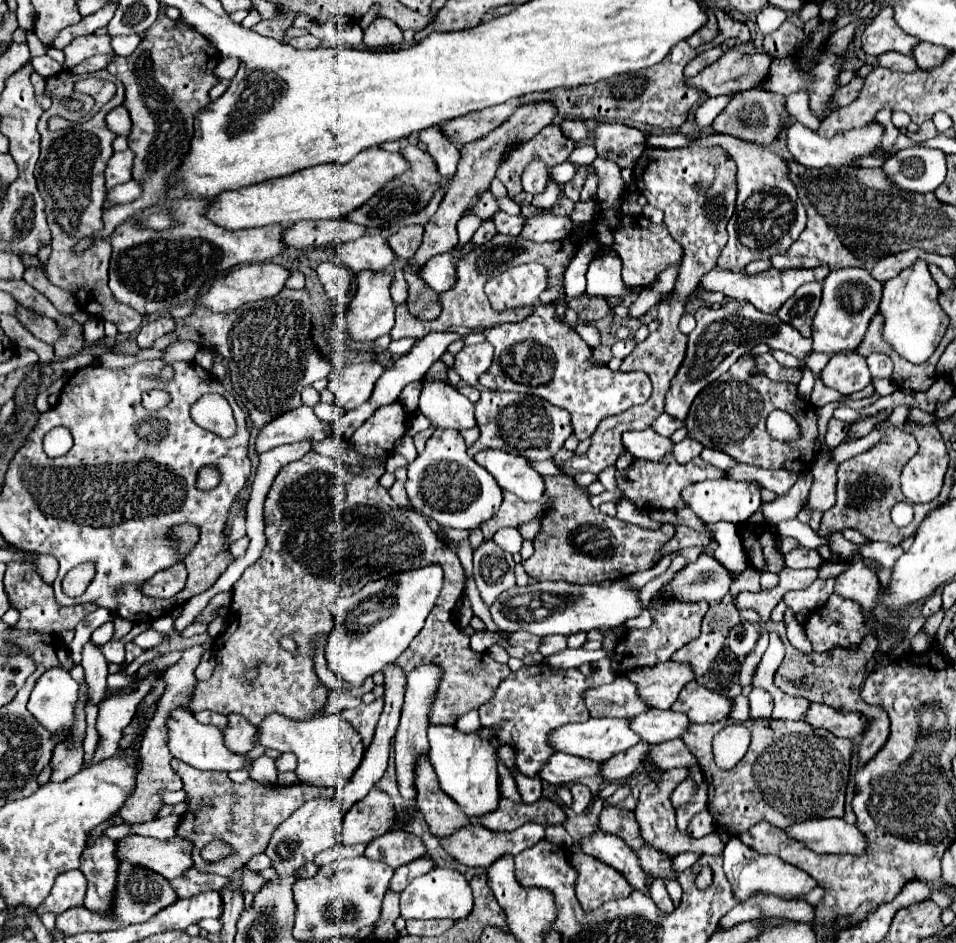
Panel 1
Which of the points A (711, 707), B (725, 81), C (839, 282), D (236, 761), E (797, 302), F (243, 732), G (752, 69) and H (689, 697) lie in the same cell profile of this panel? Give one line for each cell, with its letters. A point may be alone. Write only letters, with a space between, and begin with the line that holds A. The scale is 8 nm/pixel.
A H
B G
C
D
E
F

